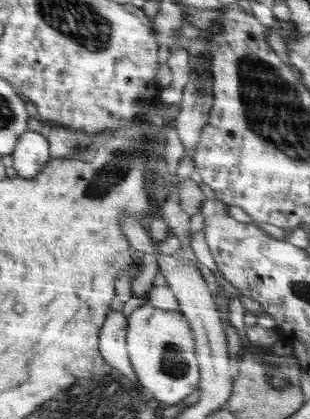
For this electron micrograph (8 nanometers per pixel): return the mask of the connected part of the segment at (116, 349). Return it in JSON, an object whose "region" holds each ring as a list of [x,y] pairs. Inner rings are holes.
{"region":[[[110,310],[104,325],[100,329],[98,349],[104,357],[104,361],[116,368],[120,373],[136,383],[136,387],[142,392],[142,385],[128,359],[126,349],[127,319],[123,312]]]}

